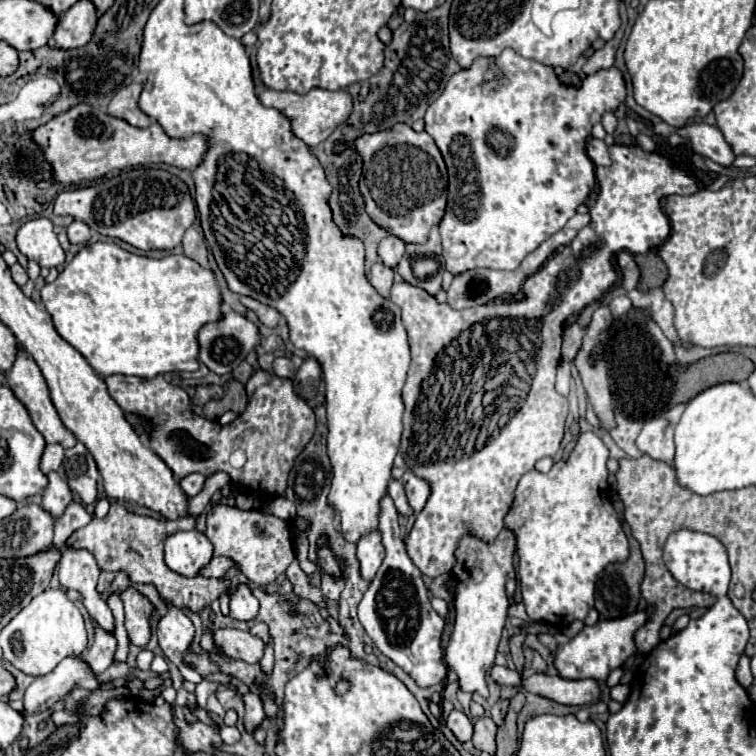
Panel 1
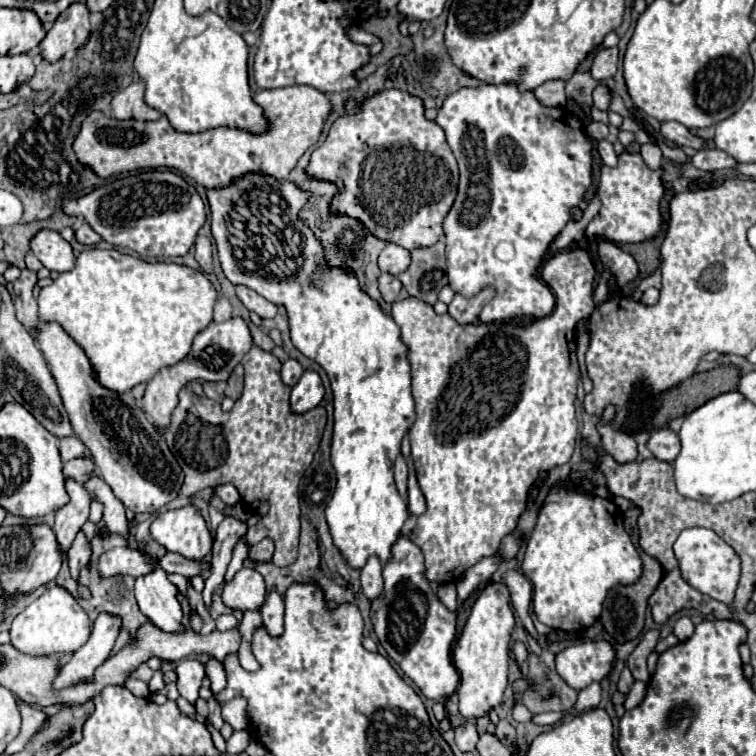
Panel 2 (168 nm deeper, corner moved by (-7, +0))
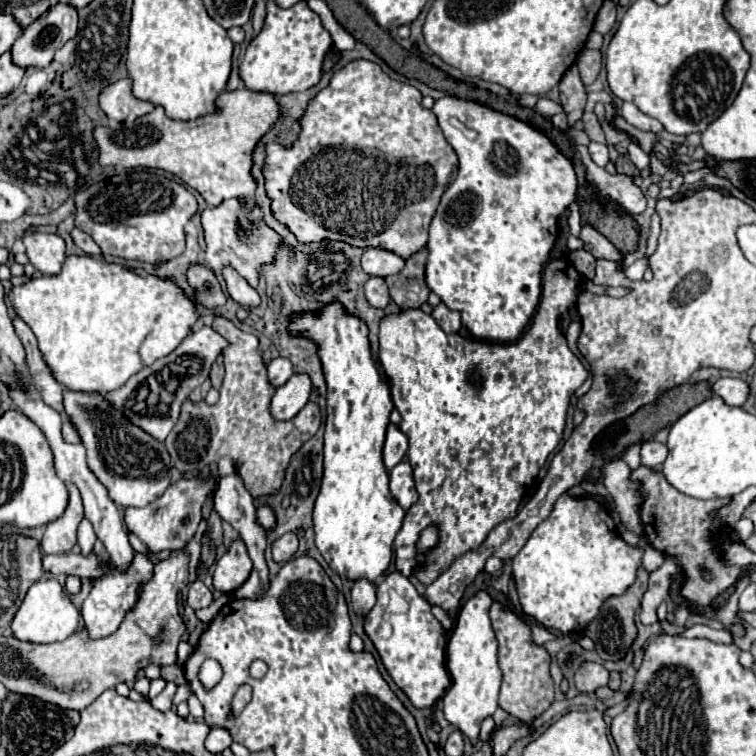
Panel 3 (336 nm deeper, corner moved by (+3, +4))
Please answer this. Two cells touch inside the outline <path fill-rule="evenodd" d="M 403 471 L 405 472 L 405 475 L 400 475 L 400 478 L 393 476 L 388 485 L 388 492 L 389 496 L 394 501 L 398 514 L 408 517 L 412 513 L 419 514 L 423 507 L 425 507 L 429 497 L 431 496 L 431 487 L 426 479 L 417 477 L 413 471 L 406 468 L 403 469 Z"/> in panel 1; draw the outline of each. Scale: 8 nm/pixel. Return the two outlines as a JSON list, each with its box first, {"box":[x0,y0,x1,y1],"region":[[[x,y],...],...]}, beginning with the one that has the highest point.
[{"box":[401,469,431,514],"region":[[[403,469],[405,475],[401,476],[409,505],[414,514],[419,514],[431,496],[431,487],[426,479],[417,477],[413,471]]]},{"box":[388,476,412,517],"region":[[[393,476],[388,485],[388,492],[391,499],[394,501],[395,508],[398,514],[408,517],[412,512],[412,507],[409,505],[405,488],[402,484],[401,478]]]}]

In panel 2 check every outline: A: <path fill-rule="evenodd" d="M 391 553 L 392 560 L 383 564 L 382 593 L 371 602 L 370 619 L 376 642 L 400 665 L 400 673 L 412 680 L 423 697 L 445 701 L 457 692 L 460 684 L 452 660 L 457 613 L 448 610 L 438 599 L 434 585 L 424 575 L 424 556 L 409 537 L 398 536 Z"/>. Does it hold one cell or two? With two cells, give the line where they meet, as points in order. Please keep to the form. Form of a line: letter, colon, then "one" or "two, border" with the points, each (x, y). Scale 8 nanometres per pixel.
A: one

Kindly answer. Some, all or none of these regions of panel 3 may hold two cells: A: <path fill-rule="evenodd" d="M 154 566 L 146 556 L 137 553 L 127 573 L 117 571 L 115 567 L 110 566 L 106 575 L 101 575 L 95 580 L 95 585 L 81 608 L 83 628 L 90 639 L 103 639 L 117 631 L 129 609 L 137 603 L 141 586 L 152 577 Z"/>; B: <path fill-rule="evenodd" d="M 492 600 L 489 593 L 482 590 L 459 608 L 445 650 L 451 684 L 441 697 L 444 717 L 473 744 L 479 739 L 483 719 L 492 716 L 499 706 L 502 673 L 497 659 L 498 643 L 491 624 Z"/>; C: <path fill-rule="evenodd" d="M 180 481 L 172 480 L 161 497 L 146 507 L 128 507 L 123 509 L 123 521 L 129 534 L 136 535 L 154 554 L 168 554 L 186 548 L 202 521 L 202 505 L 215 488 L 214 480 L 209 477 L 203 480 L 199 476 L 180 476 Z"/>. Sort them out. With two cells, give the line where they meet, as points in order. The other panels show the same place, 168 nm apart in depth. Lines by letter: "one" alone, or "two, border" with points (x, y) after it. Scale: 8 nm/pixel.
A: one
B: one
C: one

